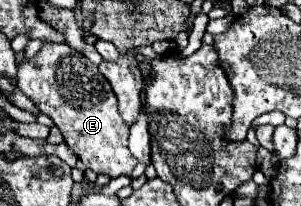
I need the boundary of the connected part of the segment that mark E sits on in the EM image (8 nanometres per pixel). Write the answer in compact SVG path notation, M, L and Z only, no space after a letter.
M44 43L34 59L18 65L18 87L48 115L64 135L66 145L94 173L130 175L136 157L128 151L128 125L116 109L116 95L98 67L66 43Z

